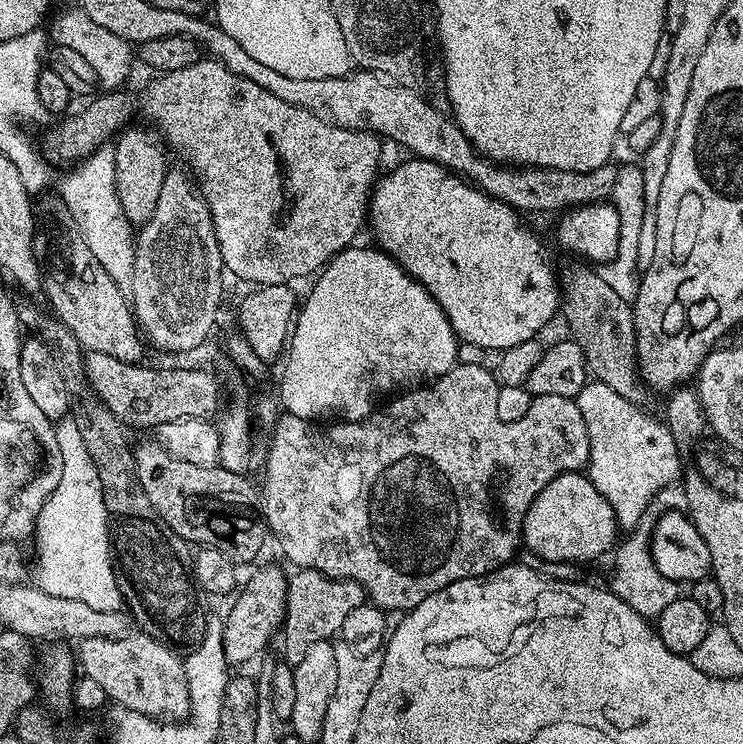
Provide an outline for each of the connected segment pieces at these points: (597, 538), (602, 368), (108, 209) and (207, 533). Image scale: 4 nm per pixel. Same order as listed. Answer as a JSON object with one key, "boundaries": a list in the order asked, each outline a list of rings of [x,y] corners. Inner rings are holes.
{"boundaries":[[[[583,471],[563,472],[536,495],[530,510],[524,515],[522,544],[523,547],[525,544],[537,556],[537,561],[583,566],[587,560],[596,560],[599,556],[606,554],[608,556],[613,551],[618,540],[616,532],[618,533],[616,515],[610,502],[606,502],[606,498],[602,494],[598,494],[598,490],[592,485],[592,481],[588,479],[587,475]]],[[[584,262],[576,263],[580,264],[566,265],[564,272],[562,268],[558,276],[562,297],[562,316],[564,312],[565,318],[568,319],[568,328],[572,331],[569,332],[571,339],[576,340],[578,346],[582,346],[589,373],[595,379],[610,386],[610,390],[615,390],[617,394],[622,394],[622,398],[626,398],[631,404],[643,405],[646,385],[640,379],[640,373],[636,367],[636,323],[632,317],[633,305],[623,301],[618,293],[602,280],[595,267]]],[[[101,146],[91,156],[75,165],[73,176],[64,176],[60,180],[59,199],[70,210],[74,222],[80,227],[80,233],[86,238],[86,246],[98,262],[114,278],[119,286],[128,286],[132,282],[132,263],[136,253],[134,226],[126,218],[116,193],[116,175],[114,174],[114,154],[112,148]]],[[[148,438],[135,445],[136,477],[142,482],[142,490],[146,490],[146,498],[150,498],[150,506],[170,526],[170,530],[181,541],[189,540],[192,546],[203,546],[222,550],[226,558],[230,558],[237,566],[248,564],[264,548],[264,539],[269,539],[268,526],[264,522],[261,501],[258,492],[252,489],[247,475],[231,472],[222,467],[194,466],[194,462],[182,462],[182,458],[174,458],[155,438]]]]}

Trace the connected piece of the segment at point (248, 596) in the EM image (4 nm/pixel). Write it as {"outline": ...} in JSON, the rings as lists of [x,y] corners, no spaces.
{"outline":[[[268,564],[260,568],[248,581],[243,581],[242,587],[235,593],[236,601],[228,612],[228,620],[223,621],[224,633],[222,634],[222,646],[225,650],[225,658],[229,665],[244,664],[252,660],[272,640],[272,635],[281,631],[285,613],[288,611],[288,576],[276,564]]]}

